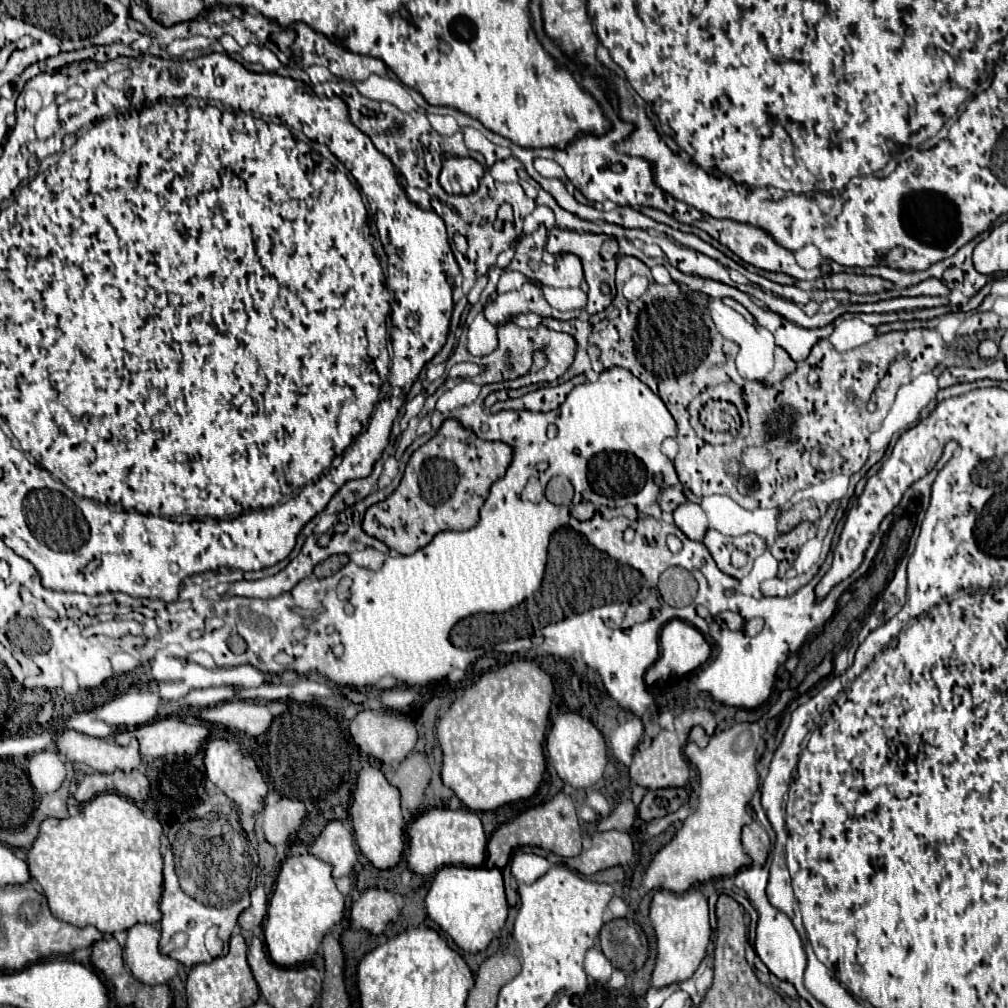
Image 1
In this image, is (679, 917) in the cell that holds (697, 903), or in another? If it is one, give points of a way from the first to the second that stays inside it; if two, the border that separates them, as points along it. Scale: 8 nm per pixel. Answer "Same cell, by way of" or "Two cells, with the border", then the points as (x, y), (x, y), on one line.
Same cell, by way of (684, 904)

